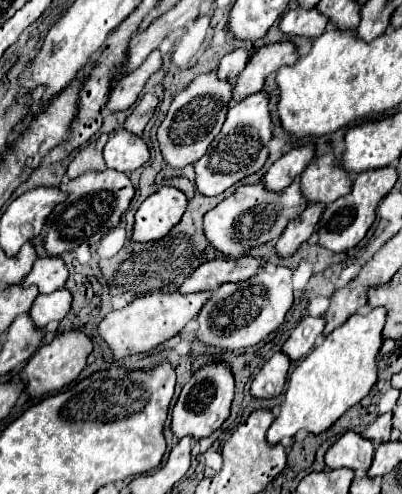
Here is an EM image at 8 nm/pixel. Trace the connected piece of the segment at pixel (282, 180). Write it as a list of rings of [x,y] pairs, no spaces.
[[[301,145],[301,147],[291,149],[289,153],[285,153],[265,173],[265,177],[263,177],[265,189],[271,191],[271,193],[279,193],[285,187],[289,187],[291,179],[299,177],[305,171],[305,167],[313,161],[313,157],[315,155],[313,155],[311,145]]]

